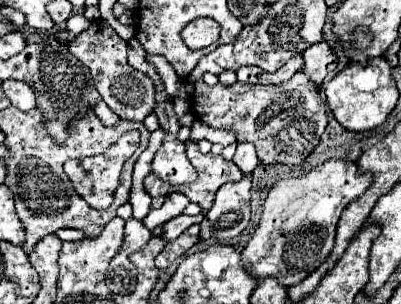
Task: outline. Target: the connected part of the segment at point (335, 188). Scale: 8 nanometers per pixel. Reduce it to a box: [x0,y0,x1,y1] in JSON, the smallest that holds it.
[242,159,372,287]

